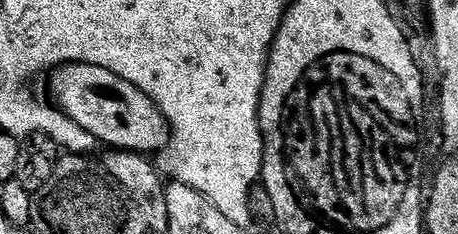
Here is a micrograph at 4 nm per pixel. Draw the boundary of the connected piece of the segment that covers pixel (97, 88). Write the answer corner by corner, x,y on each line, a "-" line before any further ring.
69,63
59,68
52,77
55,106
66,117
70,117
70,121
89,131
97,144
104,146
105,143
108,149
141,153
155,153
168,145
172,129
158,105
154,105
154,101
150,101
142,89
130,85
130,81
122,81
122,77
110,73
110,69

